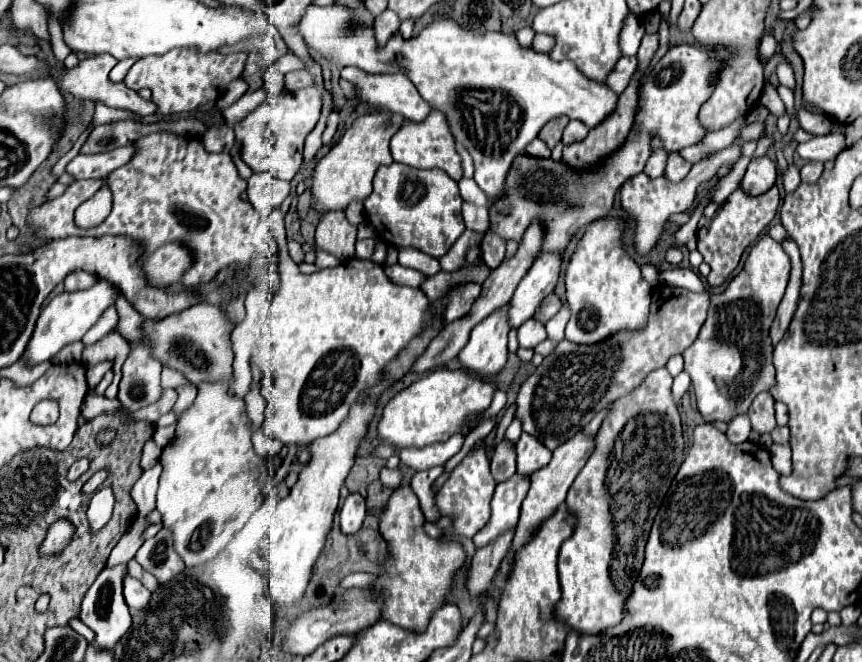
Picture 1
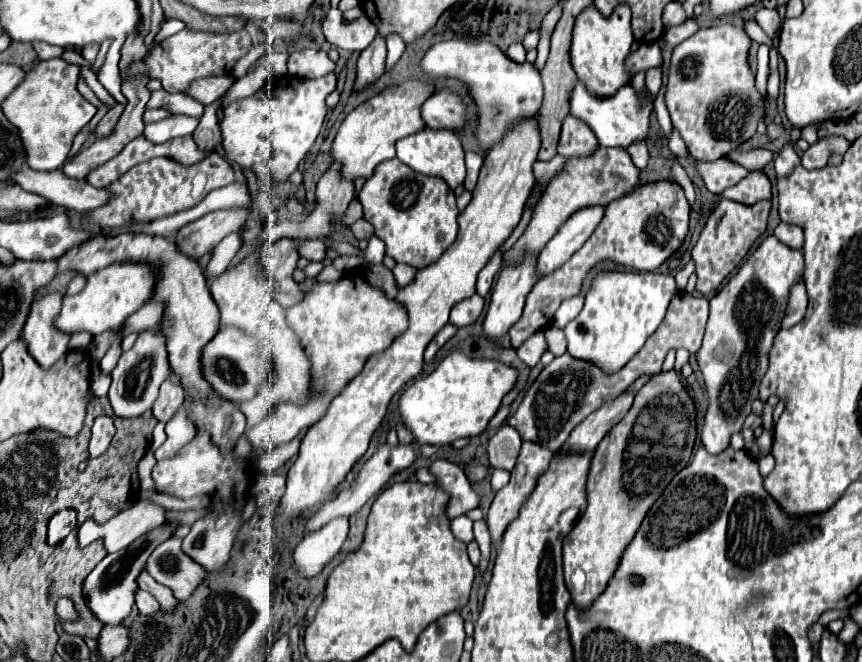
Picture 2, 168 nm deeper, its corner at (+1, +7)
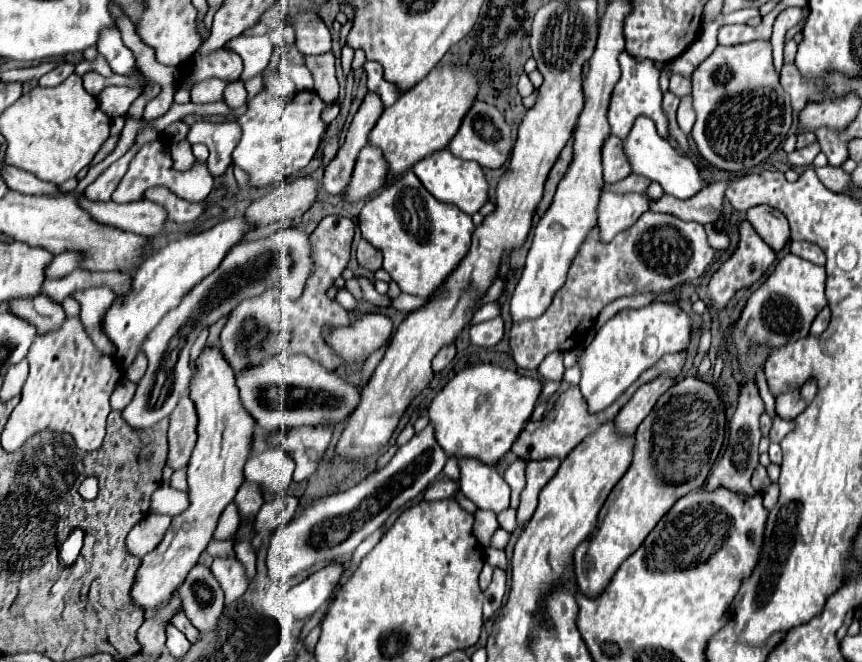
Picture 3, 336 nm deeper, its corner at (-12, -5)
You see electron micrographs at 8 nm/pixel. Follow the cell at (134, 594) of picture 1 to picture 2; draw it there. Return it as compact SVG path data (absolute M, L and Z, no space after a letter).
M137 592L137 608L139 608L139 612L143 614L143 616L147 616L147 618L151 618L151 616L155 616L157 612L159 612L159 604L157 604L157 600L149 594L149 592Z

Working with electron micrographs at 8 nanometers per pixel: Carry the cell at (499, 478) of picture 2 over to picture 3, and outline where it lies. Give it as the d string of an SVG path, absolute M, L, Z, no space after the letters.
M506 508L504 512L498 514L498 522L500 522L500 528L504 528L506 532L514 532L514 528L516 528L516 510Z

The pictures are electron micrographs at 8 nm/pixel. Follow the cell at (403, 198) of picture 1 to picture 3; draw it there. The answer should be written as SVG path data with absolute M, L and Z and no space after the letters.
M408 170L376 198L368 200L360 212L360 232L384 256L384 270L398 282L402 292L428 298L444 278L456 268L470 248L474 222L454 204L436 200Z

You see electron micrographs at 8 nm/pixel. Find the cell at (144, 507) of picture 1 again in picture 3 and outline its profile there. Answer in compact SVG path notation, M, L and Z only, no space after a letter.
M187 467L180 468L180 470L173 472L170 480L171 487L174 489L187 491Z

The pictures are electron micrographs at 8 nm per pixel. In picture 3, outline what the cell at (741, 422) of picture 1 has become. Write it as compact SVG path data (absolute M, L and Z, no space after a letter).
M776 418L774 424L772 424L772 428L770 428L770 434L768 434L770 442L780 442L792 428L794 428L792 422L786 422L786 420L782 420L782 418Z

